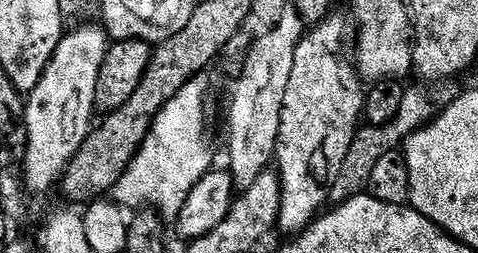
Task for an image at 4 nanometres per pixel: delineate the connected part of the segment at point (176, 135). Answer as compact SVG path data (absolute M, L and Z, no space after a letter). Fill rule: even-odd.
M191 80L154 117L142 146L114 186L112 198L119 207L131 206L134 212L150 207L163 219L177 220L188 192L211 169L210 138L206 135L206 86L202 80Z

